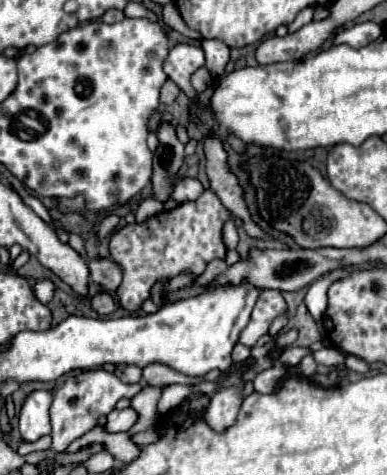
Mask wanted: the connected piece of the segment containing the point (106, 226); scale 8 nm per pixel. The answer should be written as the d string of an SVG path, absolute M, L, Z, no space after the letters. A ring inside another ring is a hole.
M114 213L106 215L106 217L100 221L100 225L98 225L98 235L100 235L100 237L110 235L110 233L116 229L118 221L120 221L120 217L118 217L118 215L114 215Z

